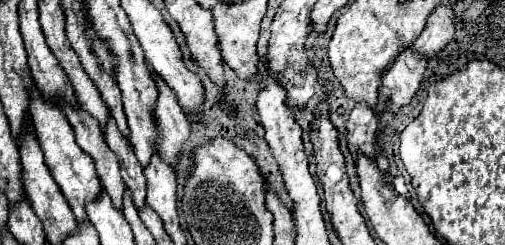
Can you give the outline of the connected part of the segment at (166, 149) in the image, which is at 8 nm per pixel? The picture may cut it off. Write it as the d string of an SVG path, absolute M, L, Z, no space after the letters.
M149 64L149 72L151 72L151 76L157 84L157 90L159 90L159 96L157 96L157 102L155 102L155 128L159 130L157 152L161 154L161 158L167 164L177 166L181 144L191 134L189 120L187 120L185 112L181 110L181 106L177 104L175 92L153 72L151 64Z

